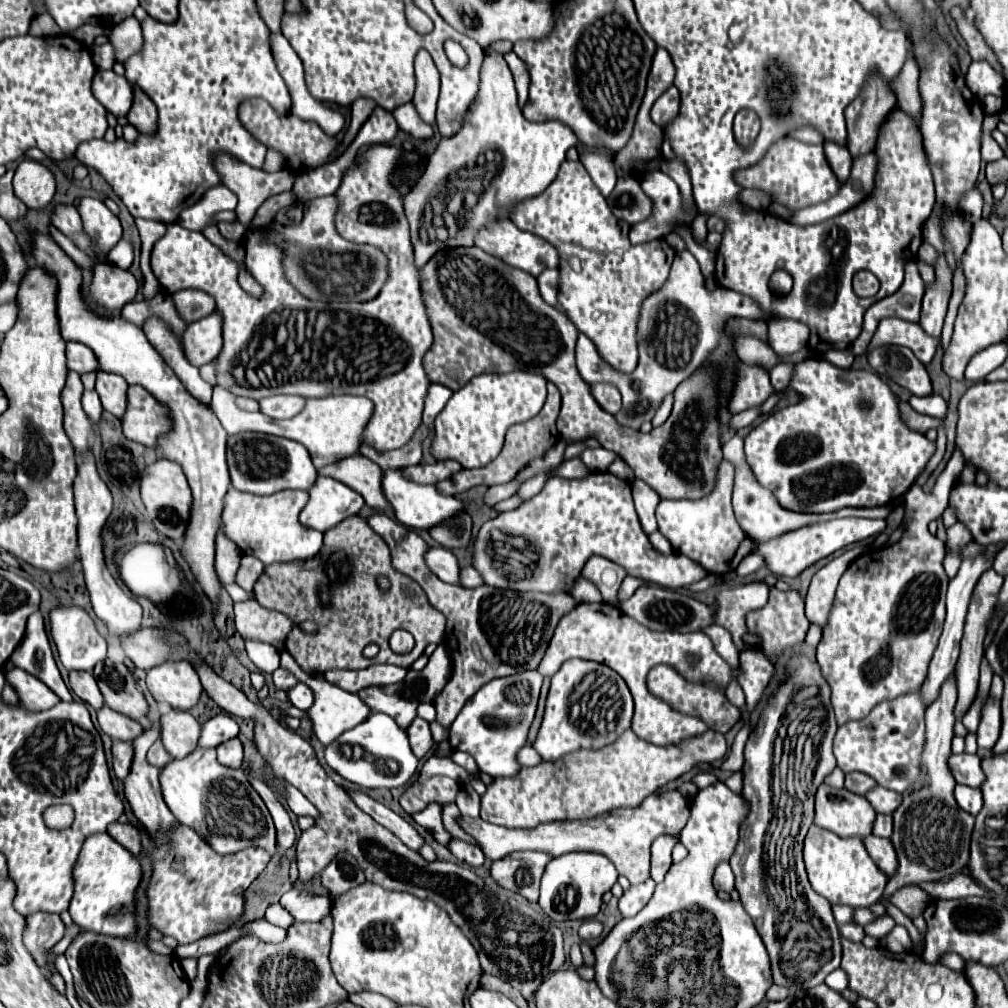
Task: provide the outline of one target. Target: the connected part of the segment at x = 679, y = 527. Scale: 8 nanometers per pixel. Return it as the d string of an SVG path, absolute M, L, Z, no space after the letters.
M723 459L717 467L715 489L697 501L689 499L661 499L657 505L657 523L659 531L669 539L675 551L695 559L709 573L725 575L737 569L739 561L757 549L757 541L753 541L737 523L731 509L731 491L735 481L735 465Z

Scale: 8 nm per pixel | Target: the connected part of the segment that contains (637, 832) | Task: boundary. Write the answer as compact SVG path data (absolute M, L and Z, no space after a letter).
M673 789L673 791L653 793L637 807L615 809L595 819L541 823L535 829L509 829L471 817L461 817L459 823L469 835L473 835L479 841L479 847L483 849L487 859L495 861L513 851L543 851L549 853L551 857L559 857L563 853L573 853L573 851L591 851L605 855L617 867L619 875L625 875L631 881L631 885L639 885L649 879L647 867L649 867L649 847L653 839L663 833L681 831L689 819L689 805L691 803L683 799L679 791Z

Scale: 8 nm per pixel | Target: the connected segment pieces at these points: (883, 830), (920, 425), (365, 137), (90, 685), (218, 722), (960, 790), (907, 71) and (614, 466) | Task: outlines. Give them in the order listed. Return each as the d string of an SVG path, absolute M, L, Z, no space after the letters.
M877 815L875 825L873 825L873 835L889 839L893 833L893 817L891 815Z
M899 403L899 411L903 413L903 419L907 421L907 425L911 425L911 429L919 431L919 433L925 433L927 429L937 429L941 419L935 419L935 417L929 417L929 415L921 415L917 411L913 411L909 407L909 403Z
M377 107L375 113L365 121L365 125L361 127L359 135L355 137L353 145L349 147L349 155L355 155L355 151L361 145L379 145L379 143L391 143L399 133L397 121L393 117L393 113Z
M71 671L71 673L69 673L69 685L71 685L73 693L75 693L81 701L89 703L91 707L101 709L101 707L105 705L103 693L99 691L99 685L97 685L93 673L87 673L87 671Z
M215 715L207 723L203 723L203 737L201 737L201 747L211 749L219 747L221 743L239 737L239 725L233 717L229 715Z
M957 785L955 787L955 799L961 809L965 809L971 815L977 815L983 807L983 795L981 789L973 789L967 785Z
M909 49L907 61L903 65L903 73L899 75L899 81L895 83L895 95L899 107L913 117L917 127L921 125L921 111L923 111L923 99L919 93L919 65L915 61L915 53Z
M619 457L609 465L607 471L613 473L613 475L617 475L617 477L621 477L621 479L629 479L629 481L635 479L635 477L631 477L631 469L627 469L627 463L623 463Z

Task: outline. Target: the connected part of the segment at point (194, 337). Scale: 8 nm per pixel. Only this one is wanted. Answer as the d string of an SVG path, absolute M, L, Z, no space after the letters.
M213 311L201 321L195 321L187 327L183 335L185 357L191 365L205 365L213 361L223 349L223 317L219 311Z

